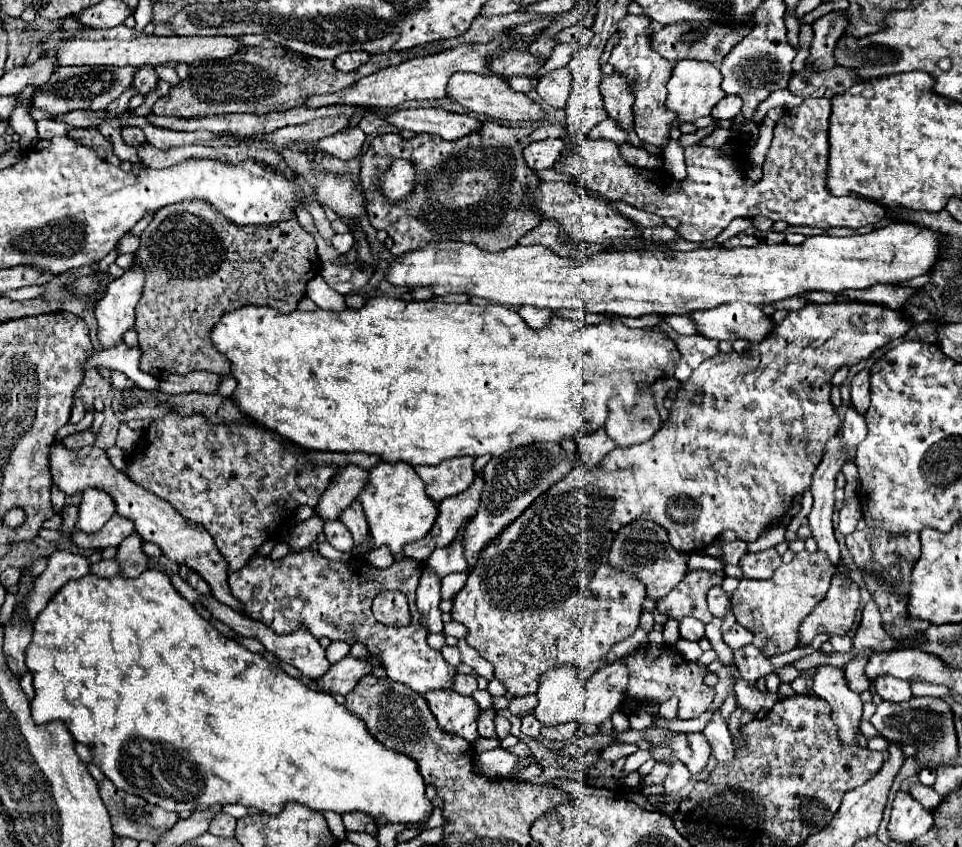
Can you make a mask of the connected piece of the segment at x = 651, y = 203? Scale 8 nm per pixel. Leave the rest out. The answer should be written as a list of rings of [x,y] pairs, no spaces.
[[[805,99],[799,107],[793,107],[784,112],[787,115],[775,125],[775,137],[769,147],[769,155],[763,163],[763,177],[759,181],[751,181],[739,169],[739,155],[741,155],[741,141],[733,139],[731,149],[721,147],[703,147],[701,143],[691,145],[685,149],[687,159],[687,179],[675,181],[665,171],[657,169],[639,169],[629,165],[621,151],[619,143],[609,139],[585,139],[577,149],[575,155],[561,155],[555,163],[555,171],[567,173],[573,177],[581,187],[593,189],[609,201],[623,201],[639,211],[657,213],[661,217],[677,217],[681,221],[679,235],[687,241],[709,241],[723,233],[735,217],[769,217],[773,221],[785,221],[789,225],[807,225],[807,227],[851,227],[859,229],[869,223],[879,223],[885,217],[885,209],[869,199],[863,197],[835,197],[827,187],[827,167],[829,167],[829,115],[831,115],[831,101],[829,99]]]

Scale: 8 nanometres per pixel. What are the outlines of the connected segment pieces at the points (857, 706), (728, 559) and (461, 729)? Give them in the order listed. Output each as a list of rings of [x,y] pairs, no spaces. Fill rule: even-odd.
[[[821,665],[819,673],[813,677],[813,693],[831,705],[833,709],[831,719],[837,725],[841,745],[849,747],[849,751],[867,749],[857,743],[861,733],[859,727],[861,727],[863,703],[859,695],[847,687],[843,669],[833,665]]]
[[[717,539],[717,547],[721,551],[721,557],[723,557],[725,565],[737,565],[739,559],[747,553],[747,543],[741,541],[741,539],[731,541],[731,543],[725,543],[725,541]]]
[[[451,689],[447,691],[429,691],[425,695],[439,727],[445,733],[455,733],[465,741],[473,743],[479,739],[477,717],[481,713],[473,697],[463,697]]]

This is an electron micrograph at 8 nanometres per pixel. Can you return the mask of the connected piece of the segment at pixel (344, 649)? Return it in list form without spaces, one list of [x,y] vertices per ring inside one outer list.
[[[341,641],[331,643],[331,645],[327,647],[327,659],[329,659],[331,663],[337,663],[337,661],[341,661],[343,657],[349,655],[349,649],[351,649],[349,643],[341,643]]]

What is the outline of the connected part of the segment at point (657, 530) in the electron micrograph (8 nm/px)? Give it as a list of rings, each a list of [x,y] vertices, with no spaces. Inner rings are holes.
[[[637,519],[625,527],[621,527],[613,539],[611,551],[609,551],[609,563],[621,571],[629,571],[631,575],[635,575],[637,579],[641,579],[641,583],[647,587],[647,595],[657,601],[661,597],[665,597],[687,573],[687,561],[689,561],[689,553],[677,551],[671,543],[669,543],[669,533],[653,523],[653,521],[645,521],[645,519]]]

